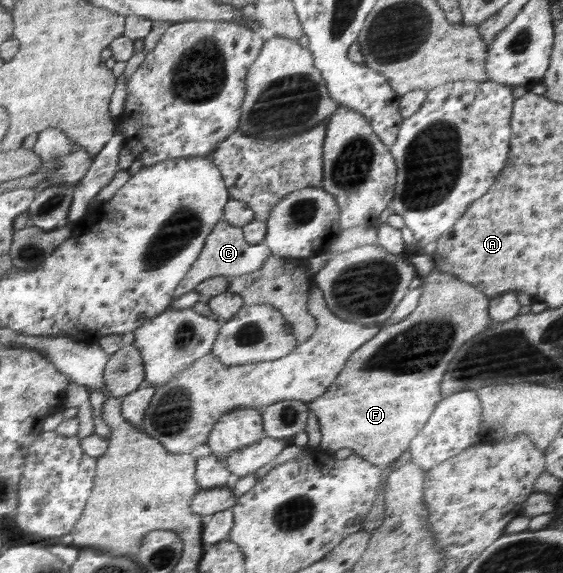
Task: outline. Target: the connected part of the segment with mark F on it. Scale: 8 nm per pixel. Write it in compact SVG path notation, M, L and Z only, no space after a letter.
M435 267L423 279L423 290L416 308L404 320L390 326L384 325L384 328L376 334L376 338L372 342L368 342L368 346L360 346L358 352L352 356L352 362L348 362L348 366L344 365L344 374L340 374L340 378L336 377L336 386L332 386L332 390L328 390L328 394L324 393L324 398L318 397L308 403L310 412L317 416L320 425L321 441L318 450L324 450L333 454L340 448L349 448L353 451L352 454L368 459L368 462L375 463L376 466L384 468L390 466L401 454L410 449L411 441L418 436L420 430L430 420L431 414L435 412L435 406L442 400L443 396L440 386L442 386L443 378L446 376L444 372L446 372L446 368L450 364L450 358L454 358L454 354L460 350L460 346L464 342L468 342L468 340L472 340L474 337L478 338L478 334L484 332L492 323L490 320L490 297L479 291L478 288L457 280L457 278L450 276L448 272L442 274Z

